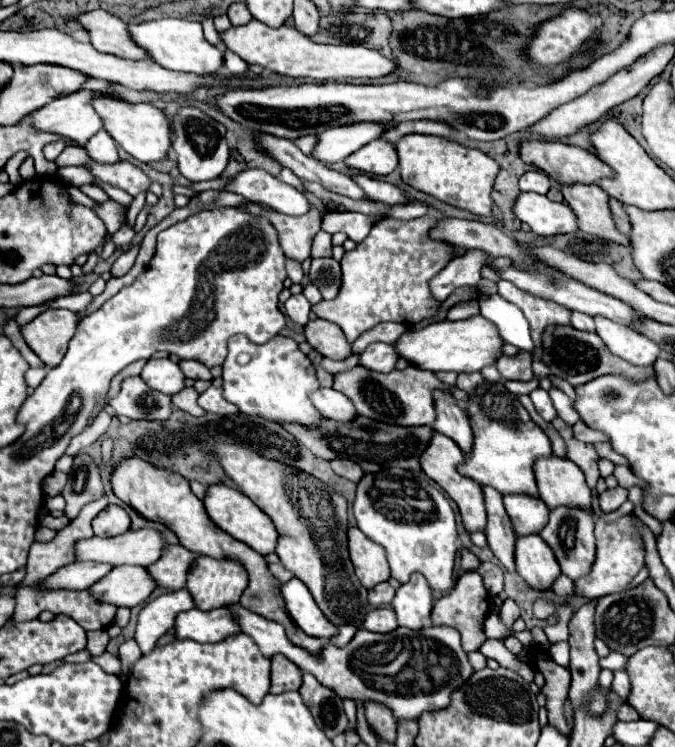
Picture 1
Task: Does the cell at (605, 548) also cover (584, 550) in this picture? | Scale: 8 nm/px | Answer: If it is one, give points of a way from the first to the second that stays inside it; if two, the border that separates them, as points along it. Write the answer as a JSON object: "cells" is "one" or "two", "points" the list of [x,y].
{"cells":"two","points":[[575,583],[579,579],[589,576],[595,564],[596,545],[593,531],[597,519]]}

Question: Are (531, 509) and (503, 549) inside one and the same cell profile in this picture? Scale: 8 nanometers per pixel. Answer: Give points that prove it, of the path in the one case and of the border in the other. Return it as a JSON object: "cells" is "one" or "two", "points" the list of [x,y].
{"cells":"two","points":[[503,495],[503,503],[505,509],[508,513],[509,519],[511,520],[514,534],[517,537]]}

